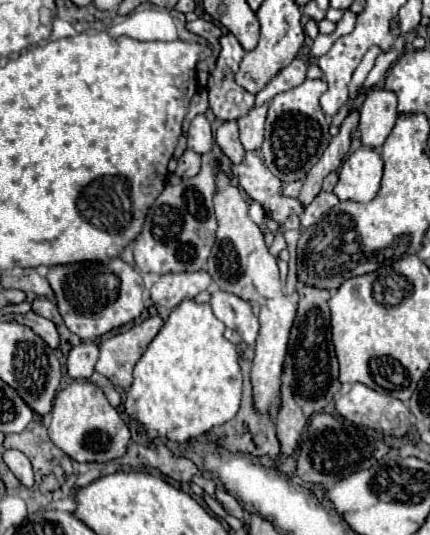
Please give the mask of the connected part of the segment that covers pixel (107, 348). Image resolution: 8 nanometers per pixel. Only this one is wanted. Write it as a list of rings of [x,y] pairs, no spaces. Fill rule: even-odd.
[[[155,315],[131,327],[129,331],[105,339],[99,345],[101,355],[95,365],[95,371],[107,377],[113,385],[119,385],[121,389],[129,389],[133,383],[133,367],[143,355],[143,351],[147,349],[147,345],[153,341],[153,337],[159,333],[161,325],[163,319]]]

